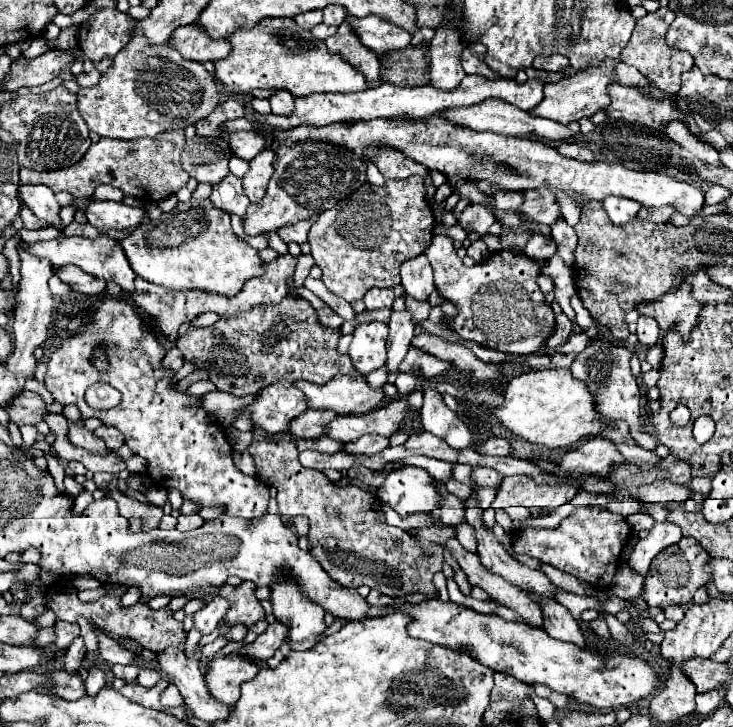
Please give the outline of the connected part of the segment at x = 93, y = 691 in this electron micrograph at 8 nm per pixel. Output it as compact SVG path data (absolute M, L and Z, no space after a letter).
M89 667L89 677L85 679L87 681L87 695L97 695L97 691L107 683L105 679L107 679L107 675L101 667Z

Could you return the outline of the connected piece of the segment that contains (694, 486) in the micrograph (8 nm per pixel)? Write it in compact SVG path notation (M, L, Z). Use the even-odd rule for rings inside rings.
M696 477L686 485L695 494L702 495L705 498L708 497L711 492L711 482L711 477Z

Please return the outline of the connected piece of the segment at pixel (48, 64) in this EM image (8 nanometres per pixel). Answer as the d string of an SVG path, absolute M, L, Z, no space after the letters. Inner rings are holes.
M51 49L31 61L15 59L11 63L11 69L7 73L9 81L5 81L7 91L17 91L19 87L33 87L33 85L43 85L55 77L59 77L61 69L67 67L71 69L73 63L77 61L75 53L67 51L57 51Z

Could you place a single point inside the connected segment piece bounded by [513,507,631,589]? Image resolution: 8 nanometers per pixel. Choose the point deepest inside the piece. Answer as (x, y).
(587, 544)

